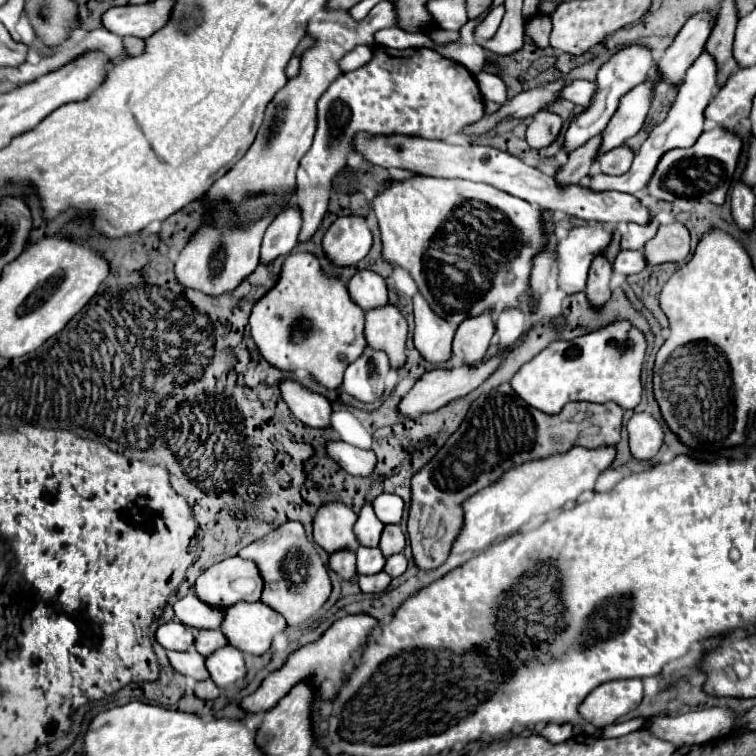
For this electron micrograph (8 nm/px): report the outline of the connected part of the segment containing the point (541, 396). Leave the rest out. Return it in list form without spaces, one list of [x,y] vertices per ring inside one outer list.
[[[615,320],[609,322],[607,326],[601,326],[595,332],[589,332],[584,336],[571,341],[553,341],[546,349],[539,352],[533,360],[525,364],[525,370],[519,370],[511,386],[513,390],[533,408],[545,412],[545,414],[557,414],[567,402],[573,400],[587,400],[587,402],[615,402],[621,408],[635,408],[641,402],[641,370],[645,362],[645,352],[647,352],[647,338],[645,334],[635,328],[629,320]]]

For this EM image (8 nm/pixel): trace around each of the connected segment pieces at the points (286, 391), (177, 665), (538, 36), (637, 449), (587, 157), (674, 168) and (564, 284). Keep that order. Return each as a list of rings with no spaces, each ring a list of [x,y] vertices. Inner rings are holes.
[[[283,378],[279,384],[281,396],[291,408],[291,412],[305,424],[313,428],[325,428],[329,426],[329,416],[331,416],[331,402],[321,396],[319,392],[313,392],[293,378]]]
[[[193,648],[185,650],[185,652],[167,652],[171,666],[175,668],[175,672],[193,678],[193,680],[207,680],[209,672],[205,670],[205,658],[201,654],[197,654]]]
[[[541,14],[541,16],[535,16],[535,18],[533,18],[533,20],[527,24],[525,32],[527,32],[527,36],[531,36],[531,38],[535,40],[535,44],[537,44],[537,46],[541,46],[541,48],[549,46],[551,18],[549,18],[549,16],[545,16],[545,14]]]
[[[649,412],[633,414],[633,418],[627,424],[627,430],[629,430],[631,454],[637,460],[651,460],[663,446],[665,438],[663,424]]]
[[[595,136],[591,138],[587,144],[583,144],[581,148],[573,150],[569,154],[569,160],[565,166],[561,166],[557,172],[555,172],[555,182],[559,182],[559,186],[567,186],[567,184],[579,184],[581,178],[585,178],[595,162],[595,154],[597,154],[597,148],[601,144],[601,136]]]
[[[721,126],[703,132],[701,138],[691,148],[675,148],[663,154],[663,160],[659,160],[659,166],[655,168],[655,174],[647,184],[647,194],[667,202],[675,202],[679,198],[697,200],[705,196],[713,204],[723,204],[733,180],[739,152],[741,138],[737,138],[733,132],[723,130]]]
[[[577,226],[571,228],[571,232],[567,234],[567,238],[563,238],[557,244],[557,268],[559,268],[559,288],[565,294],[575,294],[585,290],[585,282],[587,282],[587,270],[591,260],[597,254],[603,254],[607,244],[611,242],[611,232],[605,232],[601,226],[595,228],[587,228],[587,226]]]

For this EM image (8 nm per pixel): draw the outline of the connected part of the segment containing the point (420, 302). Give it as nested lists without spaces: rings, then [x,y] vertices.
[[[417,292],[413,296],[413,308],[415,308],[415,348],[423,354],[425,360],[439,364],[445,362],[451,356],[451,340],[455,334],[455,326],[443,322],[431,306],[427,306],[427,300]]]

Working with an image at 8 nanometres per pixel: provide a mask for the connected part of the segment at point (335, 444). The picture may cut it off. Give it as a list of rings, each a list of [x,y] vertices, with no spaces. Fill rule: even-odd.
[[[329,440],[327,442],[327,454],[349,474],[355,476],[367,476],[375,468],[375,454],[371,450],[363,450],[357,446],[351,446],[343,440]]]

